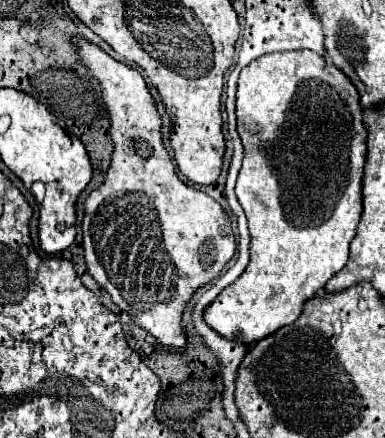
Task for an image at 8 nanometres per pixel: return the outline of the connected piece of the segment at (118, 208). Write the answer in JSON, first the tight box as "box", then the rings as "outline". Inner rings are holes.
{"box":[72,36,236,348],"outline":[[[74,36],[72,42],[78,44],[82,62],[88,66],[90,74],[92,74],[94,78],[98,78],[98,82],[100,82],[102,88],[104,88],[102,96],[104,96],[106,110],[108,110],[108,114],[110,114],[110,124],[112,124],[110,132],[112,132],[112,138],[114,138],[114,158],[112,158],[110,170],[108,170],[108,174],[106,174],[104,184],[102,184],[100,188],[96,188],[96,190],[88,196],[88,200],[86,200],[86,214],[84,214],[84,220],[82,220],[82,236],[84,236],[82,246],[84,246],[84,258],[86,258],[88,272],[90,272],[92,278],[100,284],[100,288],[104,288],[104,290],[112,296],[112,302],[114,302],[120,310],[128,312],[128,314],[134,318],[134,322],[136,322],[140,328],[144,328],[146,332],[150,332],[160,344],[164,344],[164,346],[174,346],[174,348],[184,348],[184,346],[188,344],[188,338],[186,338],[186,334],[184,334],[184,330],[182,330],[182,314],[184,314],[184,308],[186,308],[188,300],[192,298],[192,294],[194,294],[200,286],[212,282],[212,280],[222,272],[222,268],[230,262],[230,258],[232,258],[234,252],[236,252],[236,240],[234,240],[234,234],[232,234],[230,218],[226,216],[226,212],[222,210],[222,206],[220,206],[216,200],[212,200],[208,194],[204,194],[204,192],[200,192],[200,190],[194,190],[194,188],[186,186],[186,184],[178,178],[176,168],[174,168],[174,164],[172,164],[172,158],[170,158],[168,150],[166,150],[164,144],[162,144],[162,120],[160,120],[160,114],[158,114],[158,110],[156,110],[156,102],[154,102],[154,98],[152,98],[152,94],[150,94],[150,90],[148,90],[142,74],[140,74],[138,70],[122,64],[122,62],[116,62],[112,56],[108,56],[108,54],[106,54],[104,50],[100,50],[96,44],[90,44],[90,42],[86,42],[86,40],[78,38],[78,36]],[[132,274],[136,276],[136,284],[130,284],[130,276],[132,276]]]}

